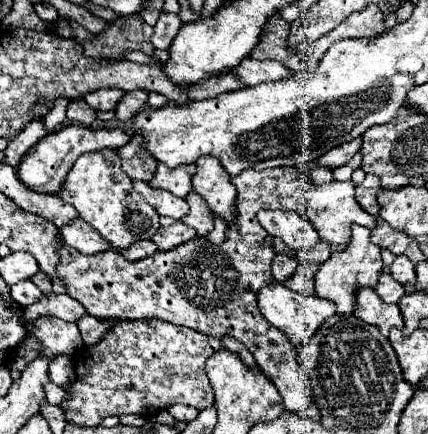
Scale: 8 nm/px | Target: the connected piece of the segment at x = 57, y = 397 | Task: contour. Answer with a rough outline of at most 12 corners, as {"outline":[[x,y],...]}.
{"outline":[[61,386],[45,388],[47,402],[61,406],[69,400],[69,392]]}

